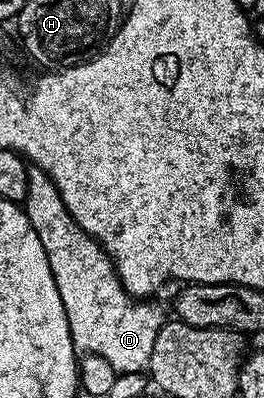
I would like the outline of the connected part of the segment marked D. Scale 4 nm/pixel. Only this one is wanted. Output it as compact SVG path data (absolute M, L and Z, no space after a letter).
M37 167L30 169L30 174L28 175L28 187L30 188L30 193L26 196L26 200L24 202L24 215L30 221L30 227L34 234L38 236L38 244L40 248L44 251L44 255L46 256L46 267L48 272L54 276L54 289L56 291L60 291L60 303L62 304L62 312L68 315L68 327L70 328L70 343L71 346L75 350L79 349L79 354L85 355L88 353L95 353L96 355L100 355L104 359L108 359L108 363L112 363L112 367L118 374L126 375L126 373L138 373L141 371L149 370L150 360L152 359L152 347L156 344L156 335L161 331L164 324L164 316L162 317L162 313L157 309L156 306L150 305L154 303L147 303L142 299L134 299L132 300L129 293L127 293L126 288L122 285L122 280L118 278L117 273L114 272L114 265L110 261L110 256L105 253L102 249L101 244L97 241L93 241L91 237L85 233L83 229L81 229L76 223L76 219L72 219L72 215L70 214L70 209L68 207L64 207L64 199L62 198L62 192L57 189L54 185L54 179L47 175L46 170L39 169Z

